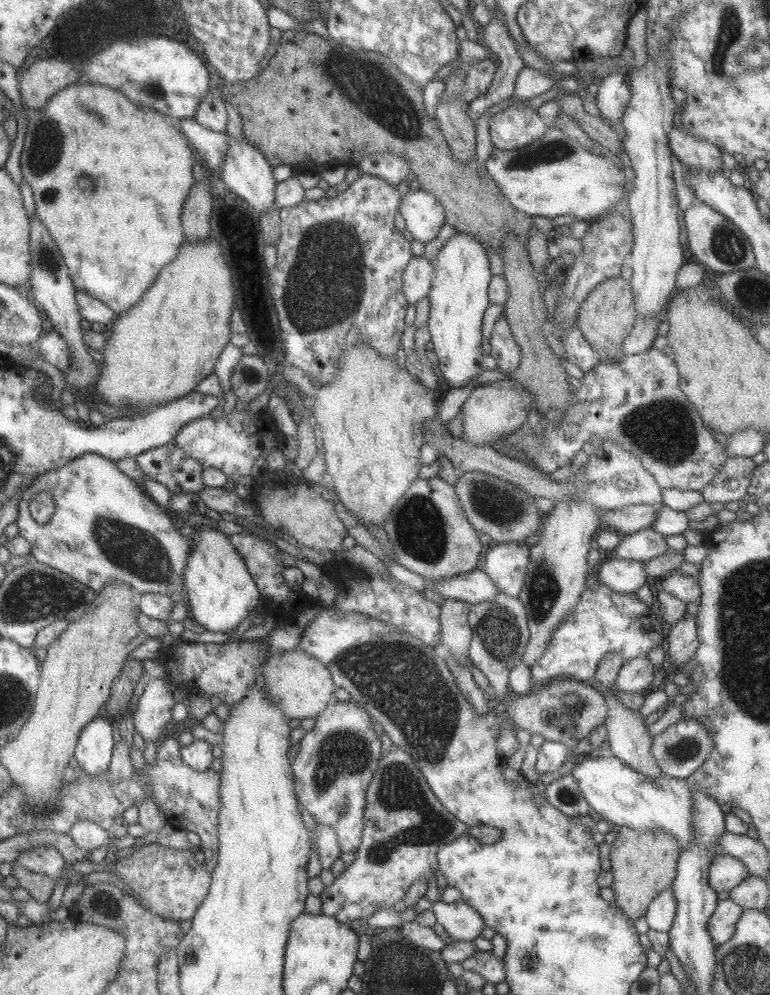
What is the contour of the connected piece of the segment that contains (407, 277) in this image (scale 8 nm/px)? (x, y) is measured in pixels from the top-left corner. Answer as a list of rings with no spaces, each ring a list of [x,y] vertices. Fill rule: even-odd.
[[[412,256],[402,274],[402,292],[408,305],[416,305],[428,297],[433,276],[433,262],[427,261],[423,256]]]

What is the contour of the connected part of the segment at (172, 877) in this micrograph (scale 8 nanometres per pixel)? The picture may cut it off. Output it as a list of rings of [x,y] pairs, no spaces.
[[[157,843],[138,844],[129,856],[116,860],[108,869],[109,876],[117,875],[130,890],[134,890],[142,907],[162,919],[189,920],[208,893],[210,873],[194,860],[191,850],[177,850]]]

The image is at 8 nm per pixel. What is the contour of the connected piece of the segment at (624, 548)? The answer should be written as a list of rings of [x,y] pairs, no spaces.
[[[649,528],[639,530],[635,533],[621,535],[620,541],[613,548],[611,558],[645,562],[650,558],[661,556],[668,549],[663,538],[665,539],[663,534],[659,534]]]

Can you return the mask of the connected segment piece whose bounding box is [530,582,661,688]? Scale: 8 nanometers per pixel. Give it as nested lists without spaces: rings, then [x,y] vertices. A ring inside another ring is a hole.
[[[598,582],[597,587],[586,588],[580,596],[579,602],[572,608],[567,618],[559,624],[553,631],[551,640],[545,652],[530,667],[534,680],[534,688],[541,683],[552,681],[553,679],[567,678],[591,683],[601,657],[608,652],[618,652],[624,662],[633,657],[645,657],[654,644],[661,646],[661,621],[653,613],[651,606],[643,605],[635,596],[635,592],[629,594],[619,594]]]

